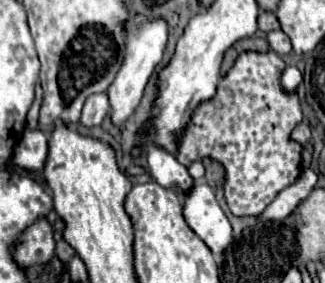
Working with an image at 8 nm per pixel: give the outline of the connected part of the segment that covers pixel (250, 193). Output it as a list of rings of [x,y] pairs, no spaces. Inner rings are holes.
[[[240,53],[232,69],[242,77],[244,91],[236,73],[228,71],[218,83],[218,93],[210,101],[200,103],[192,115],[178,147],[176,159],[182,165],[204,157],[224,165],[224,197],[232,215],[260,215],[282,189],[300,177],[302,145],[290,139],[290,131],[302,121],[302,109],[298,95],[286,93],[280,85],[284,63],[280,67],[278,55],[274,65],[276,69],[260,73],[262,83],[258,93],[258,53]]]

